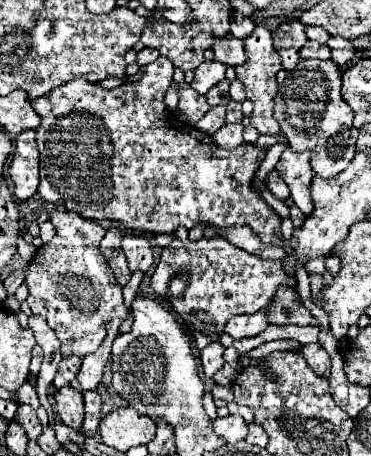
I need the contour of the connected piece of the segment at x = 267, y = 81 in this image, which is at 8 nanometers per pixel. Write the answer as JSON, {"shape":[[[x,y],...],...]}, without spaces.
{"shape":[[[256,25],[254,33],[248,39],[244,39],[244,45],[246,45],[248,61],[244,65],[236,67],[236,75],[246,87],[246,97],[254,103],[254,111],[250,115],[252,125],[264,135],[276,135],[276,133],[280,133],[280,129],[278,129],[278,123],[274,121],[274,97],[276,97],[276,89],[278,89],[276,73],[282,69],[280,67],[280,57],[274,49],[270,31],[262,25]]]}

